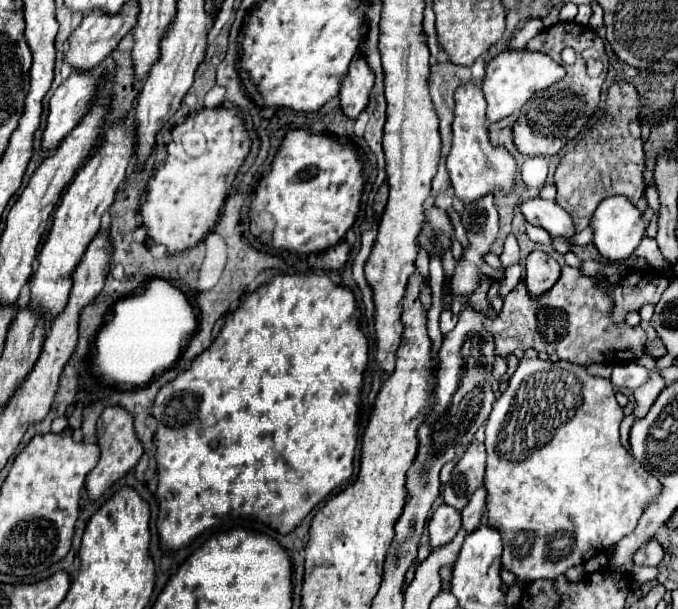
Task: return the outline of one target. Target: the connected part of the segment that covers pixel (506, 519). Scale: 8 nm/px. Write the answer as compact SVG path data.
M522 357L518 361L516 371L508 379L506 391L494 401L492 413L486 421L486 477L484 477L484 487L488 491L486 499L486 515L488 515L488 525L496 527L502 533L504 541L504 553L502 553L502 565L504 569L516 573L520 579L534 581L534 579L554 579L564 575L570 567L582 565L594 555L600 555L608 551L612 545L616 545L622 537L630 535L636 529L638 519L642 513L658 499L658 493L662 493L662 485L646 473L640 463L622 447L620 443L620 433L618 427L624 419L624 409L618 405L614 397L614 385L610 379L604 377L592 377L588 375L582 367L576 367L574 363L568 361L542 361L542 359L528 359Z

